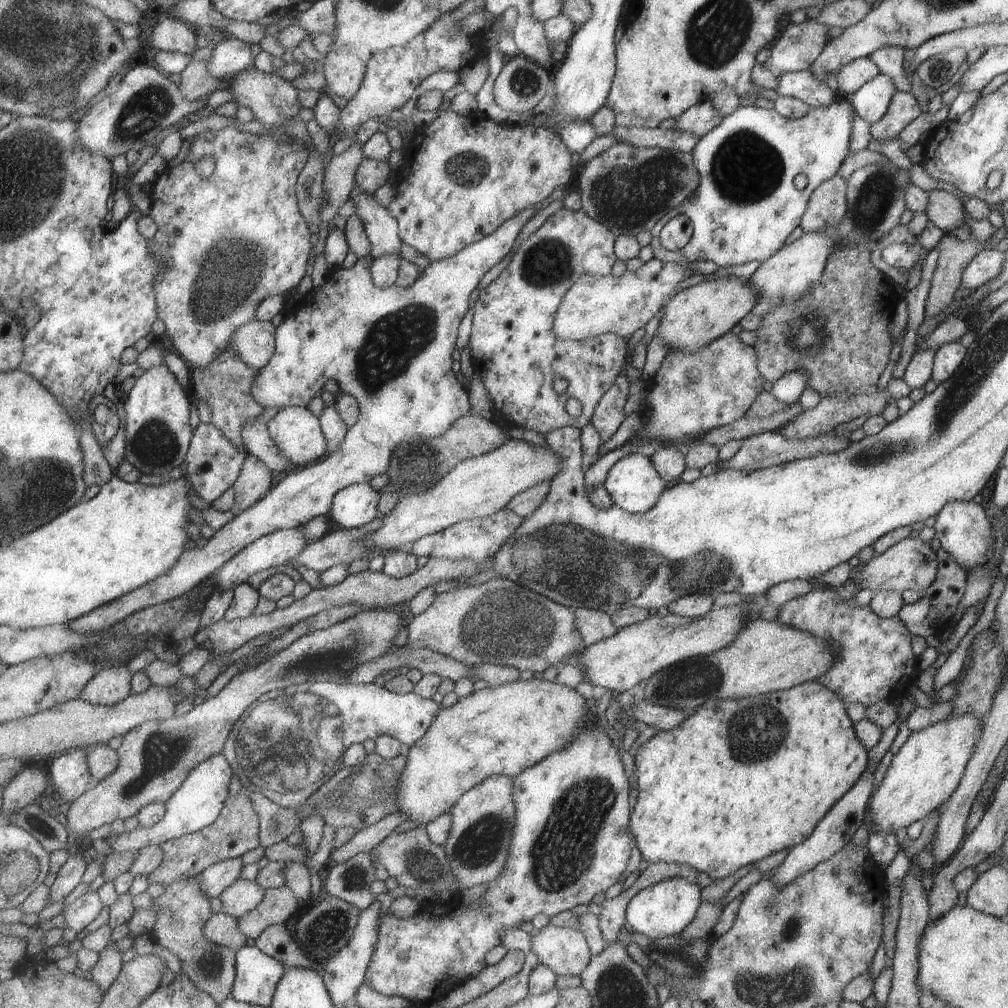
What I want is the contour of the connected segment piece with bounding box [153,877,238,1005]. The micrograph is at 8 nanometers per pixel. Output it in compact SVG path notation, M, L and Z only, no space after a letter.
M196 877L176 881L166 886L166 888L166 894L154 899L155 906L160 907L159 910L161 911L159 911L158 922L156 923L153 933L162 946L167 947L182 960L182 970L186 971L201 989L214 995L215 999L223 1005L224 1002L233 996L234 987L238 978L237 952L234 949L213 943L205 937L205 926L215 913L213 900L203 892Z

